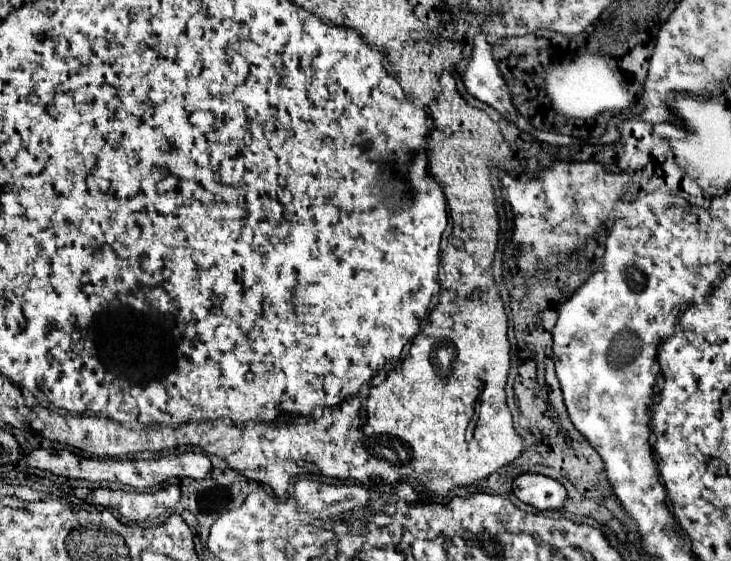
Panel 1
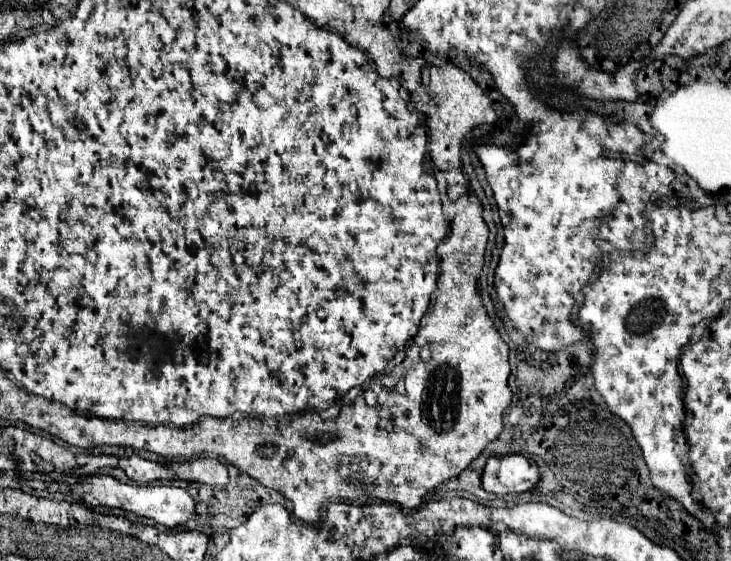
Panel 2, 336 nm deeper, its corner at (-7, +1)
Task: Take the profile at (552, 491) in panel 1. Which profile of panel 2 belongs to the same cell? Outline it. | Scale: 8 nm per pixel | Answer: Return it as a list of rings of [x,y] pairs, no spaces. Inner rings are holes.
[[[522,454],[490,456],[482,472],[482,488],[492,494],[514,494],[532,490],[540,480],[534,460]]]

